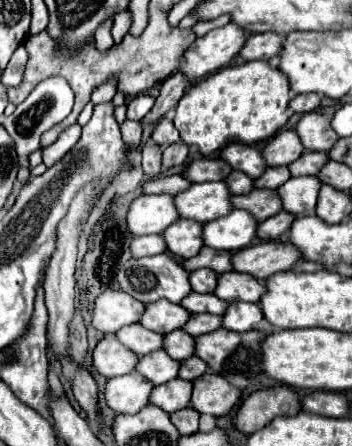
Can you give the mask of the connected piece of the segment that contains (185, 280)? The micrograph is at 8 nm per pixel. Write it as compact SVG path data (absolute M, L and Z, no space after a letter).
M158 254L158 256L148 256L148 258L132 258L128 264L124 264L124 268L120 268L116 280L120 282L120 288L124 292L128 292L130 296L134 296L136 300L140 300L144 304L156 302L160 298L166 298L166 300L178 304L192 292L188 270L168 254Z

